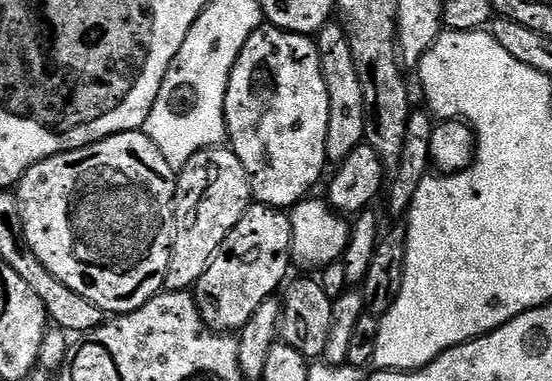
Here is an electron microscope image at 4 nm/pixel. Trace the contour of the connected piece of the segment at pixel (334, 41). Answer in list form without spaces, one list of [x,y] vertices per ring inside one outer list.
[[[328,23],[320,29],[314,38],[317,55],[321,59],[321,79],[325,79],[325,87],[329,91],[329,135],[325,135],[325,151],[328,162],[344,161],[358,145],[364,144],[365,135],[365,95],[361,95],[361,79],[357,79],[357,63],[353,63],[353,51],[349,48],[349,39],[343,26],[338,23]]]

